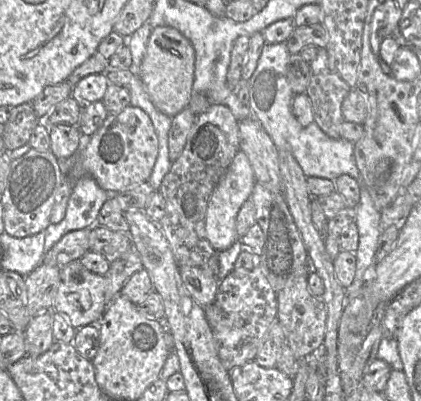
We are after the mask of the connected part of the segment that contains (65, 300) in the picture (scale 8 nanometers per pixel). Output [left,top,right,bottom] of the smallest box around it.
[52,260,106,329]

